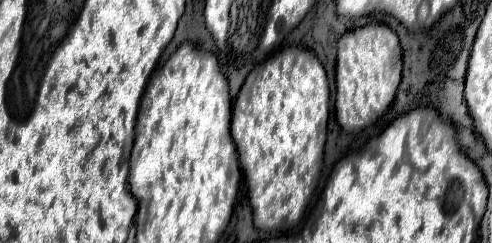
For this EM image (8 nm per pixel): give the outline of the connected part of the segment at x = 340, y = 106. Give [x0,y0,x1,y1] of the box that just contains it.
[336,22,402,132]

